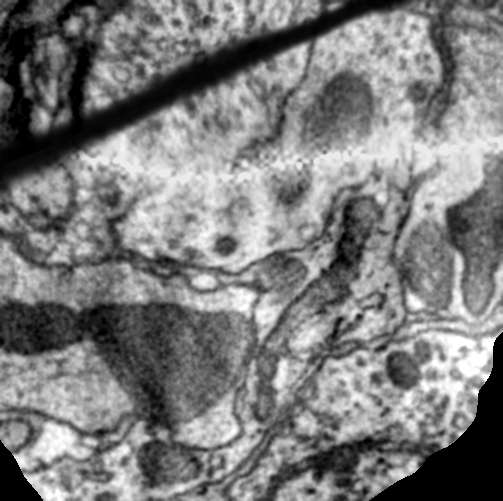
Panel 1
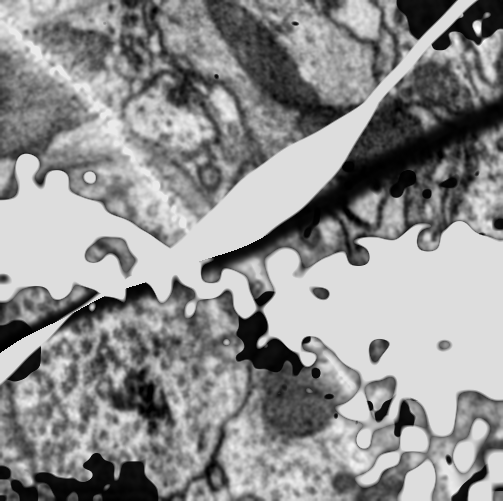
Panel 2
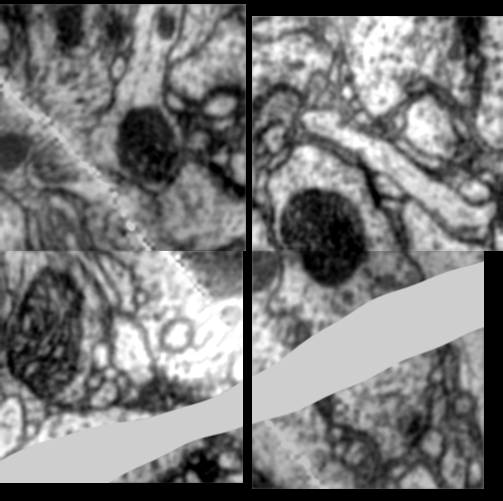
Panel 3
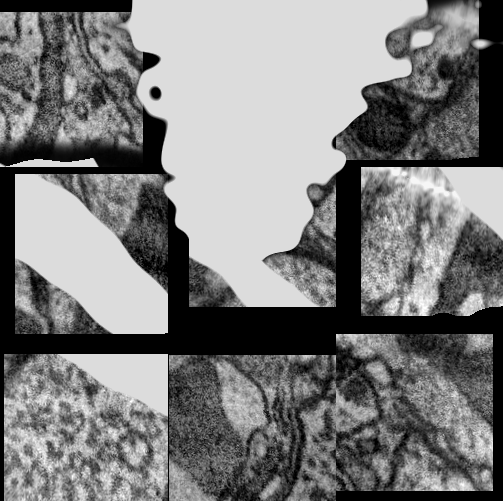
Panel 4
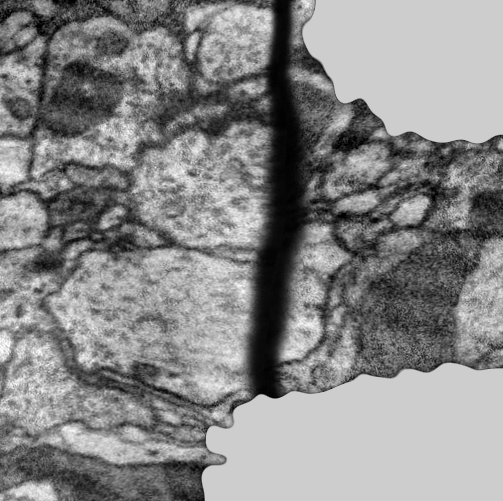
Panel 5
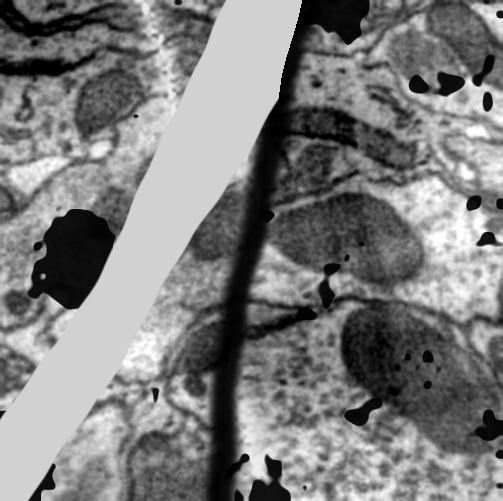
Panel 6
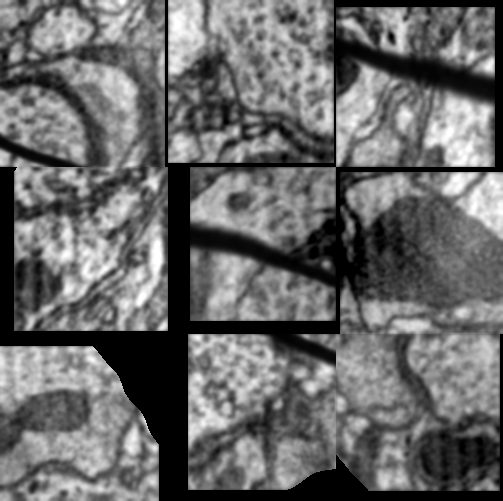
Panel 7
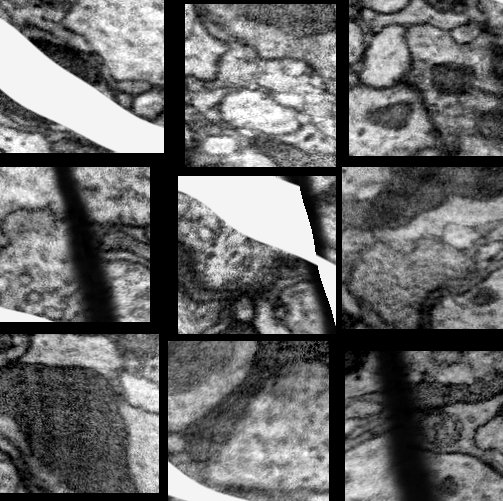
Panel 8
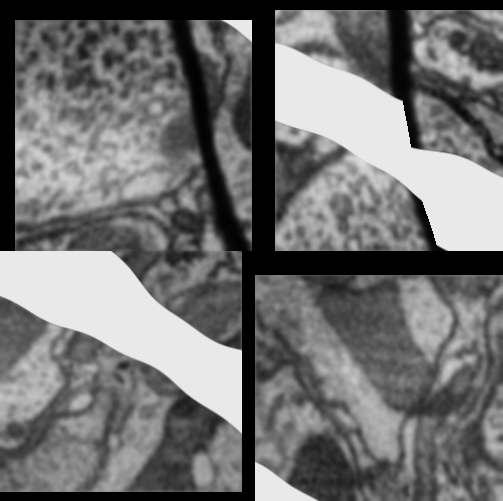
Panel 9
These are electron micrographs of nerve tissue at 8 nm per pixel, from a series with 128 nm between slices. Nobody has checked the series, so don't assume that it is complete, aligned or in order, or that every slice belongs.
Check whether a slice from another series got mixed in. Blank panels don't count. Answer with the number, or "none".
3

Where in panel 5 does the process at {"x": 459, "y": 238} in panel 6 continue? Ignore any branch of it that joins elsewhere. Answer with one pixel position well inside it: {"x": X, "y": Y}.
{"x": 185, "y": 322}

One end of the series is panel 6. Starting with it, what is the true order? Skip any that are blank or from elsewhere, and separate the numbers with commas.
6, 9, 4, 2, 1, 7, 8, 5

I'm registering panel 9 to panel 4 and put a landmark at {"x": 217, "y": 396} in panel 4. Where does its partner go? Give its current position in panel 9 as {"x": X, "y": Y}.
{"x": 406, "y": 309}

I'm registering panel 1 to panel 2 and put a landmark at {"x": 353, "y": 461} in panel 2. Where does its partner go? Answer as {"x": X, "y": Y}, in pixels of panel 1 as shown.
{"x": 417, "y": 119}

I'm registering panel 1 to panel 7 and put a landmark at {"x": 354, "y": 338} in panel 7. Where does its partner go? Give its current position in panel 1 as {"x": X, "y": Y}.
{"x": 486, "y": 108}

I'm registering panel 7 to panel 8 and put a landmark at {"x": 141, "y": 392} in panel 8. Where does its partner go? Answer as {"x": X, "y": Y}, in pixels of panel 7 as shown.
{"x": 455, "y": 183}

